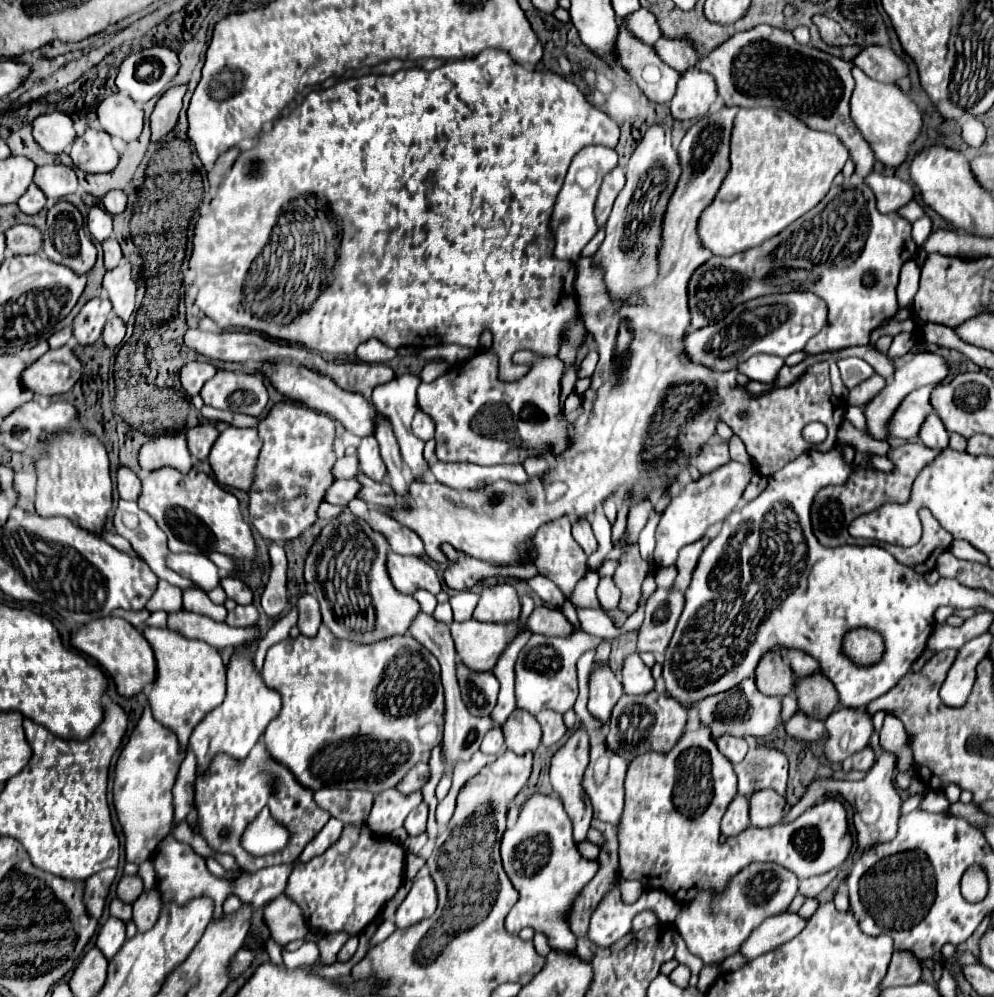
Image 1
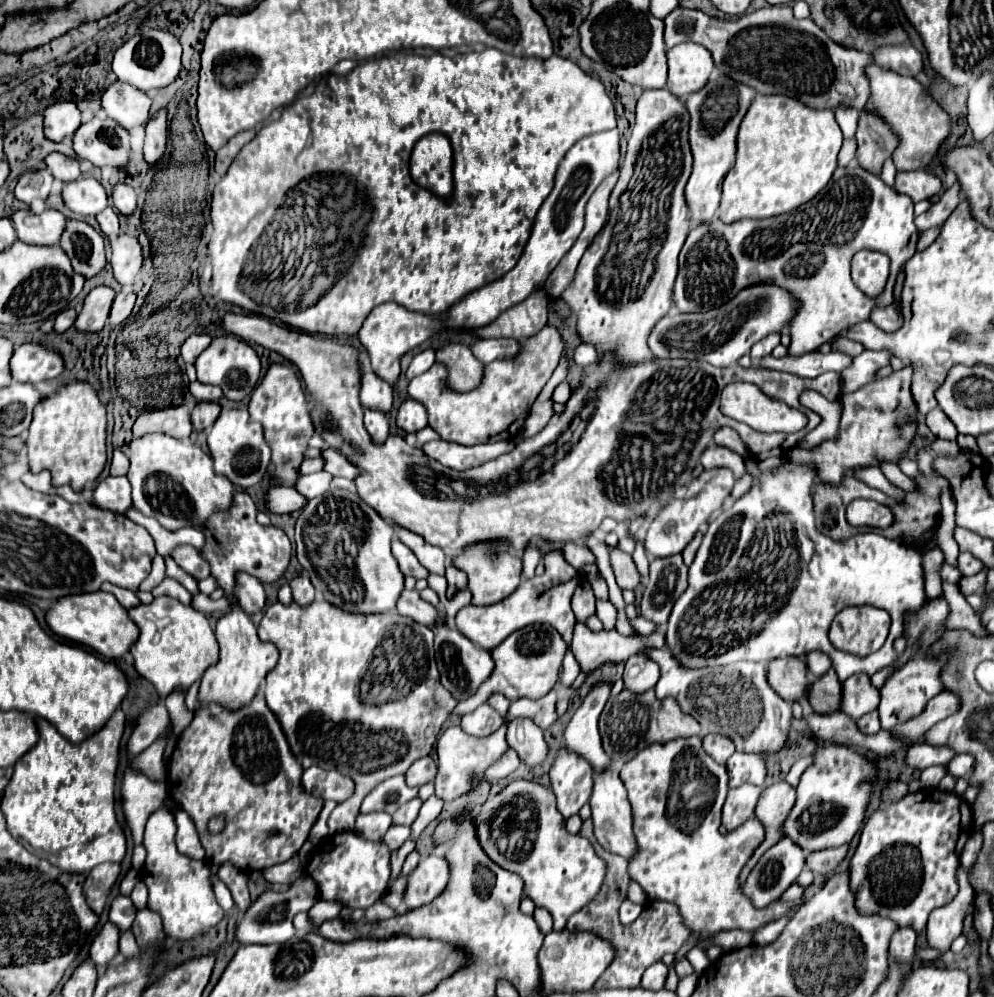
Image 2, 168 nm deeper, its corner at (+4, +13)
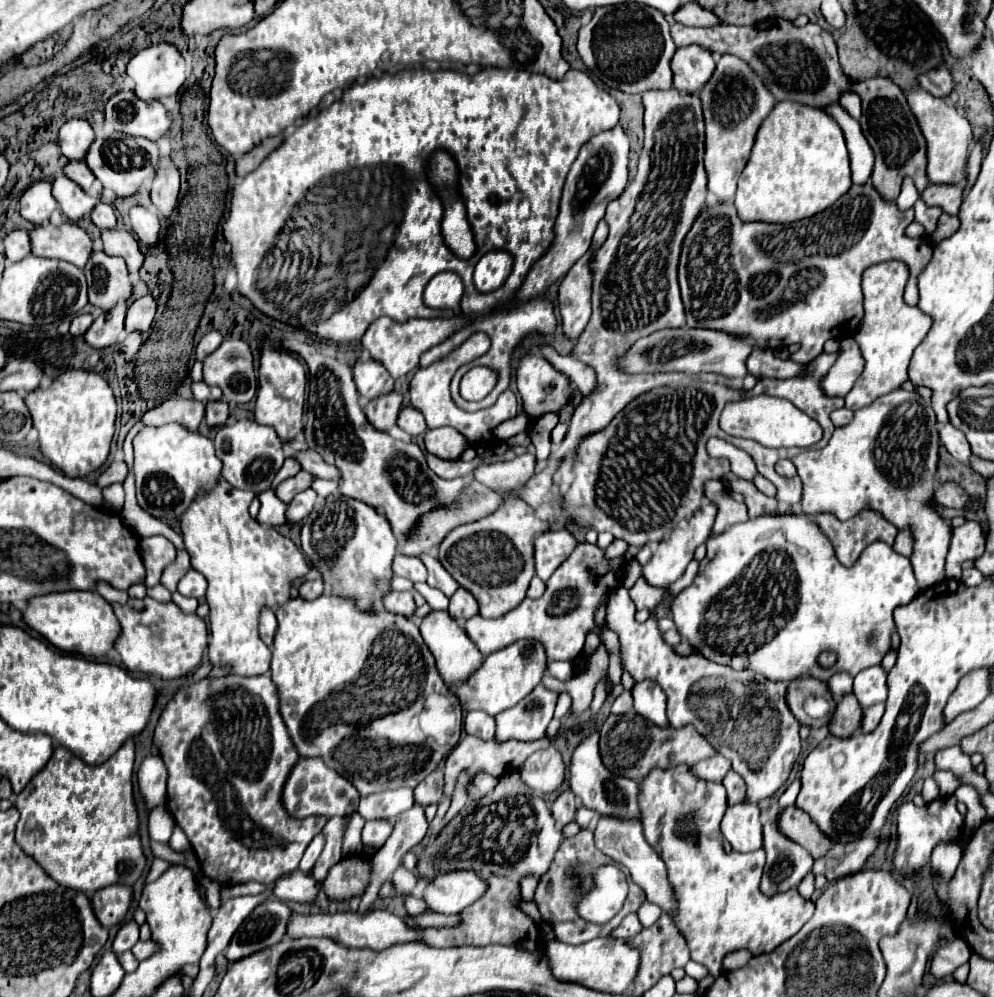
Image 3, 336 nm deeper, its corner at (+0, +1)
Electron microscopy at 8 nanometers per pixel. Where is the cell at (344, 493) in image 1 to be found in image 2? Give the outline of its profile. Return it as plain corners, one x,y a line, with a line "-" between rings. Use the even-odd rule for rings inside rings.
321,470
321,472
309,474
309,476
301,476
295,484
295,490
309,500
319,494
325,494
325,490
329,490
329,484
331,484
331,474
325,474

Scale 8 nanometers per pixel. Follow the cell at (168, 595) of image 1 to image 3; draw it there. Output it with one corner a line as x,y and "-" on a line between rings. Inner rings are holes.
151,536
151,538
139,538
139,550
143,556
143,562
147,566
147,578
145,578
145,588
153,588
159,584
161,572
167,564
175,560
175,546
163,538
163,536

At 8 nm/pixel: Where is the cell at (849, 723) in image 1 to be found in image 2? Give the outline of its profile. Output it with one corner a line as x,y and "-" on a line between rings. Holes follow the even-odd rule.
853,674
843,682
841,712
849,714
853,720
875,710
879,706
879,690
871,684
867,674

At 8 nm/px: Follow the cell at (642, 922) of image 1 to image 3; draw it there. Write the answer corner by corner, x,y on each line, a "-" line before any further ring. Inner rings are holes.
629,914
629,916
621,922
621,926
615,930
613,936
619,936
619,938
633,938
633,936
639,934
641,930
643,930
643,926
641,926
637,914

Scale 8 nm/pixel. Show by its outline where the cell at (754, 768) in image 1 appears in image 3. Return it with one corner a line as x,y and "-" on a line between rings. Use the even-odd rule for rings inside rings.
729,772
723,778
723,786
727,788
727,800
729,804
739,804
745,800
745,780
737,772

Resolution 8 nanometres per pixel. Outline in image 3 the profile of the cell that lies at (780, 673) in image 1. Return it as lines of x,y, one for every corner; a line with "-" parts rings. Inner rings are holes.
795,678
795,682
789,684
789,690
787,690
787,702
789,702
789,710
793,710
793,714
797,716
797,720
805,726
811,726
811,728
819,728
819,726
825,726
827,720
813,720
809,718
805,712
803,712
803,700
807,696
823,696
827,700
831,700
829,696
829,690
827,690
827,684
821,682
821,680
815,680
815,678

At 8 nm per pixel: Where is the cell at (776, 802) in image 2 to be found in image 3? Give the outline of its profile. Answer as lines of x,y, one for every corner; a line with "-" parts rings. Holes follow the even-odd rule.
795,804
783,808
777,814
777,828
789,840
797,842
799,846
805,846
805,850
809,850
809,854
813,858
823,856
833,846
833,842
829,838
825,838
819,832
819,828
813,824
813,820

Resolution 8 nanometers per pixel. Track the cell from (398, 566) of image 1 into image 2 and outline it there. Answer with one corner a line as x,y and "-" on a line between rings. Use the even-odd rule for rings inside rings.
393,538
391,552
397,558
399,568
401,568
401,572
405,576
413,576
413,578
427,578
429,576
429,572
421,566
421,562
417,560
417,556
399,538

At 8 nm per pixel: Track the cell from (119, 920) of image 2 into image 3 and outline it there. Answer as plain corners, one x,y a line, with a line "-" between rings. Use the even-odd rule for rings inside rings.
135,920
123,922
123,926
119,928
115,940
113,940
113,950
115,954
121,954
125,950
131,950
139,940
139,924

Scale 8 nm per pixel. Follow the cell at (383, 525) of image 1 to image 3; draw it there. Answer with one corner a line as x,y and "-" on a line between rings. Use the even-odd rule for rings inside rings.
425,552
425,554
421,554
419,558
421,558
421,562
427,566
427,570
429,570
429,578
427,578
427,584
429,584
429,586
443,590
447,596
451,596
451,594
459,588
457,582
455,582
455,578
441,566
441,562
439,562
435,556
431,556
431,554

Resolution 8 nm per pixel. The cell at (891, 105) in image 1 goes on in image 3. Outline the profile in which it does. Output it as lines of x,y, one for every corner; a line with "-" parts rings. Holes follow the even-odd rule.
913,86
905,90
909,108
913,110
913,116
917,118
917,124
921,126
921,134
927,142
927,178
933,184
953,184
955,180
963,180
963,164
965,164
965,152
969,148
969,142
973,138
971,126
963,114
955,110
955,106
949,106
943,98
935,98
929,92
921,90
919,86

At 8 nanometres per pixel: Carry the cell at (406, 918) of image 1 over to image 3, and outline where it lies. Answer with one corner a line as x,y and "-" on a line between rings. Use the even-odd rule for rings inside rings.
455,870
453,874
437,874
437,878
433,878
433,882
427,882
423,900
431,912
459,914
461,910
471,906
477,898
481,898
485,890
487,890
487,886
479,874
475,874
473,870

